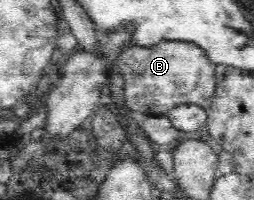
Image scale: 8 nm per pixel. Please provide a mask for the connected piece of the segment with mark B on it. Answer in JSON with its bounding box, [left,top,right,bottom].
[117,40,215,116]

